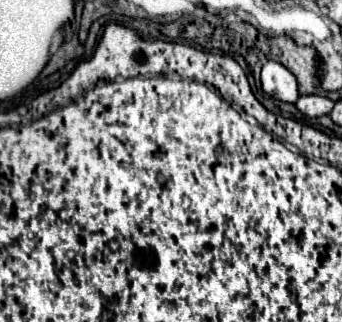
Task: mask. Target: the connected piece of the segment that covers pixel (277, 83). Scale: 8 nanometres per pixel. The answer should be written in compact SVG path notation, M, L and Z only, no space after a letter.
M268 61L262 67L262 89L286 103L296 103L298 99L296 77L278 61Z

